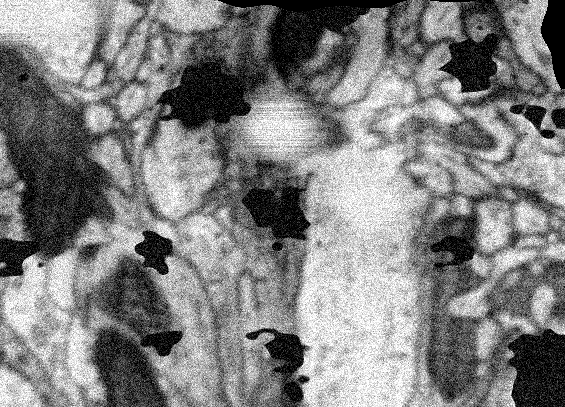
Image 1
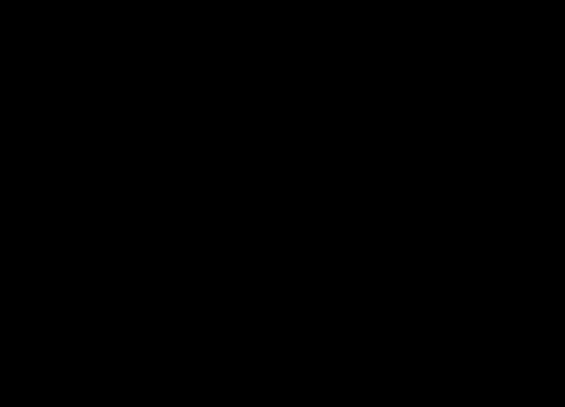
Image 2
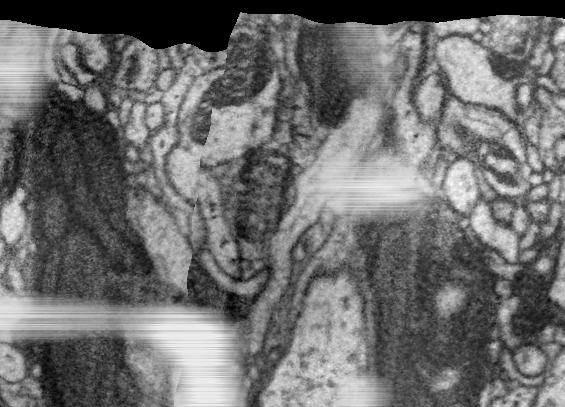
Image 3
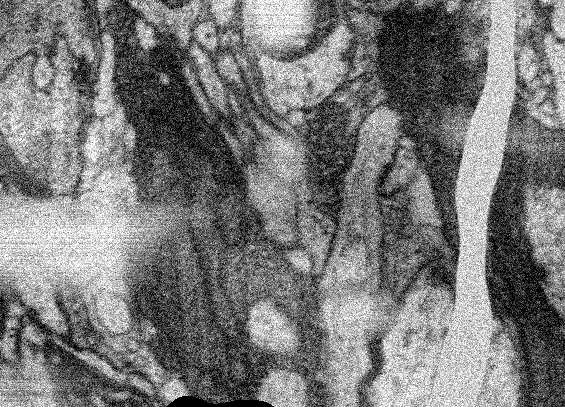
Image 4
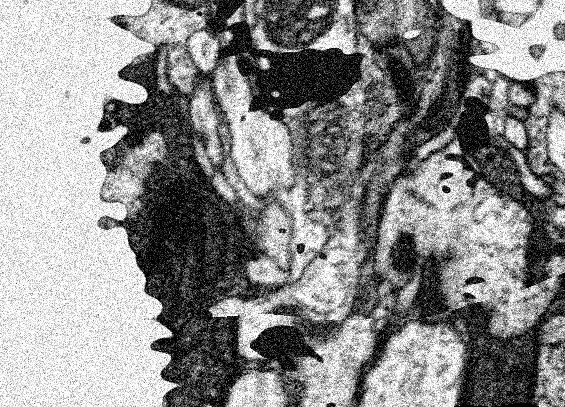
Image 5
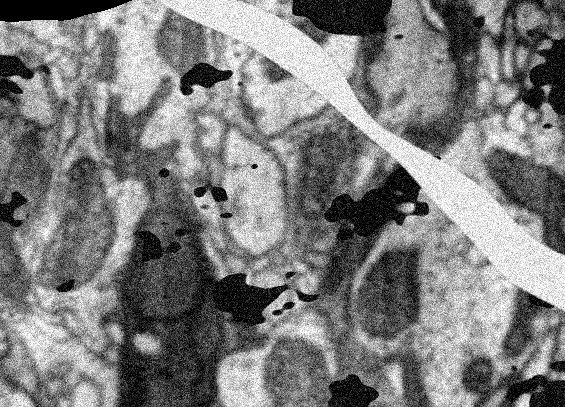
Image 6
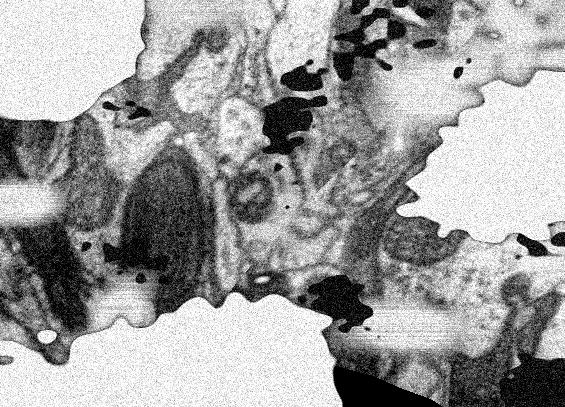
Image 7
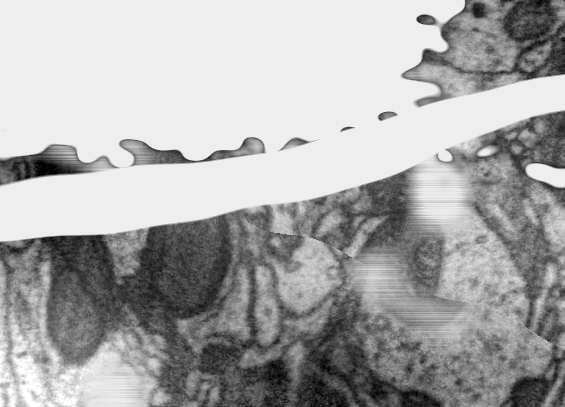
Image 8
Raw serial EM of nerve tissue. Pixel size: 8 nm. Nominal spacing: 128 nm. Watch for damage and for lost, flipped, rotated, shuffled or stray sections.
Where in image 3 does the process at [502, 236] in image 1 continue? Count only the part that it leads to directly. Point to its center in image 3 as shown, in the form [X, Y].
[461, 189]

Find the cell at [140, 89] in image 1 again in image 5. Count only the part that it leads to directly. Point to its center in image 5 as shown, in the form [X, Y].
[204, 49]

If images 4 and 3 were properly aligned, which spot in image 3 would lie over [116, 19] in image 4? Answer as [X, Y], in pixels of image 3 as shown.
[59, 92]

